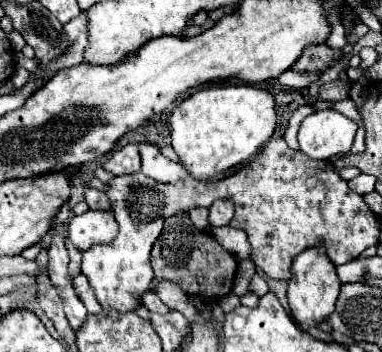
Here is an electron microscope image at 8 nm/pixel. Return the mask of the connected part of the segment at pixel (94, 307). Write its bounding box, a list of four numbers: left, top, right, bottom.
[73,275,103,313]

